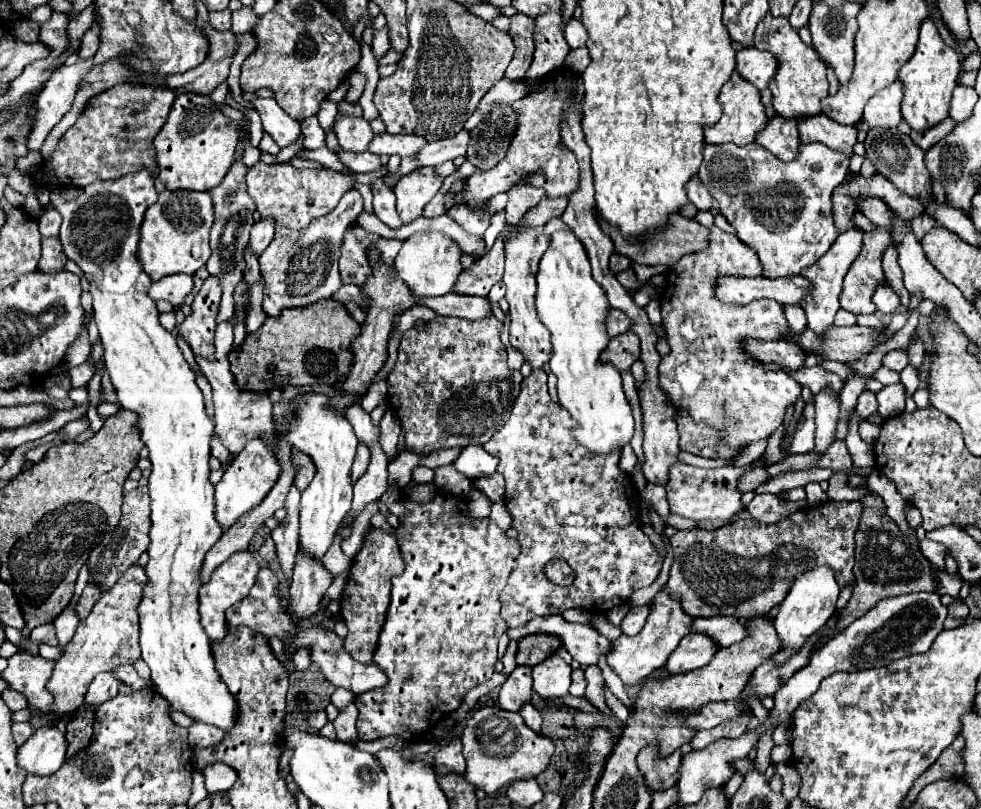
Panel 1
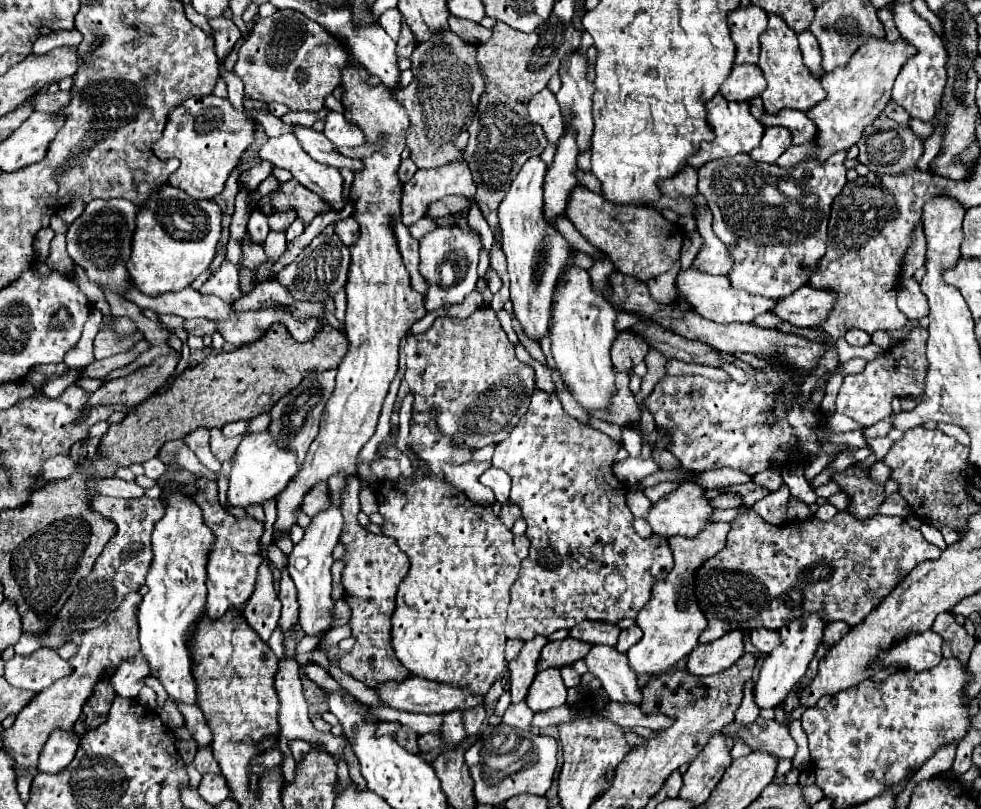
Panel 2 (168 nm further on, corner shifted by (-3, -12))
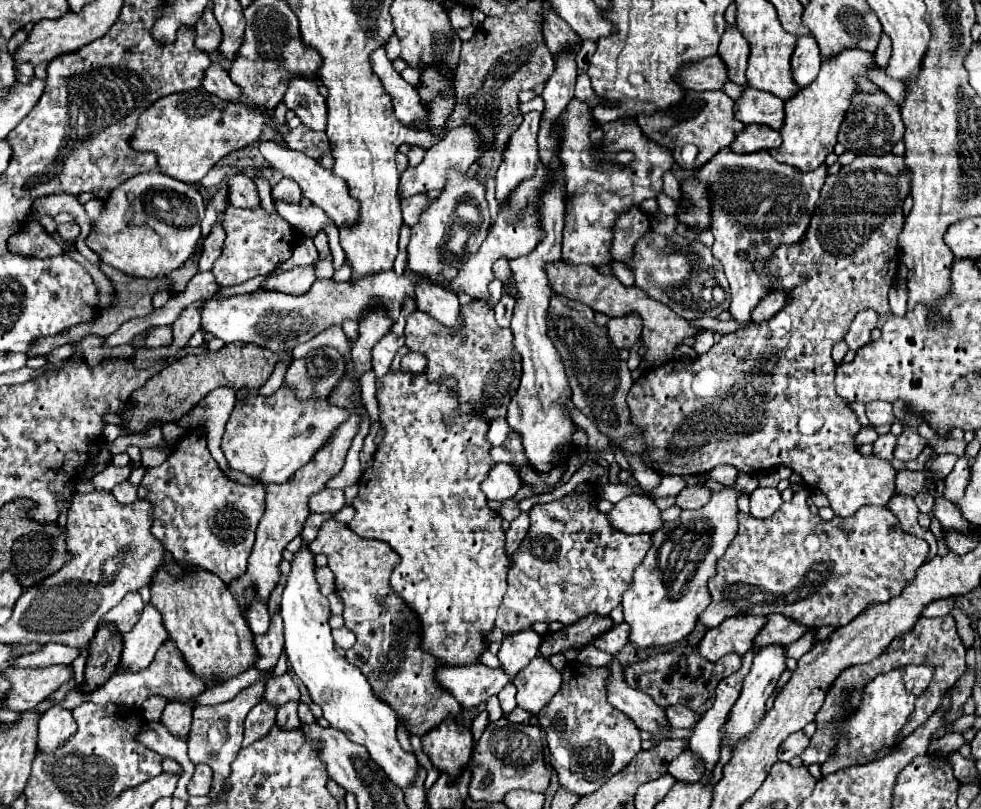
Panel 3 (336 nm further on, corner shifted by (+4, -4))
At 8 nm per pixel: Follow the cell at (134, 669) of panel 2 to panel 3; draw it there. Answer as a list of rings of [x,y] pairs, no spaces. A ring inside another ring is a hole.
[[[149,603],[145,605],[141,619],[137,625],[123,635],[123,651],[121,651],[121,671],[137,673],[143,671],[155,657],[155,651],[165,643],[167,629],[163,627],[163,619],[159,611]]]

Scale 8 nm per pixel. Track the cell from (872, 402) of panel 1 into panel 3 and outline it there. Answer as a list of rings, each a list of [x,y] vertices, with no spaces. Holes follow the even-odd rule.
[[[891,433],[879,435],[877,441],[873,443],[873,455],[881,457],[881,459],[891,459],[893,449],[895,449],[895,435],[891,435]]]

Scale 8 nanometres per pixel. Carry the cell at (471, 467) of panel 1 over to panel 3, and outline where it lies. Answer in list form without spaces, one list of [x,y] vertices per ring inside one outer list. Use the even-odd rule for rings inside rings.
[[[495,463],[485,481],[481,483],[481,489],[487,495],[487,499],[497,499],[497,501],[511,499],[519,491],[519,487],[521,479],[507,463]]]

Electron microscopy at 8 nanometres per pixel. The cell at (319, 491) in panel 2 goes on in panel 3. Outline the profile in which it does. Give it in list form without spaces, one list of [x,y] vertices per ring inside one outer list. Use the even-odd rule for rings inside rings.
[[[323,487],[319,493],[311,495],[309,509],[313,513],[337,513],[345,505],[345,495],[339,489]]]

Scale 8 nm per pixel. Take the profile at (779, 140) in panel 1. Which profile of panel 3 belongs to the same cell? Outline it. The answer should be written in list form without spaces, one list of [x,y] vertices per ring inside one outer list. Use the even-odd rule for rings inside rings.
[[[747,125],[731,145],[735,153],[755,153],[761,149],[773,149],[779,147],[781,135],[779,131],[767,127],[767,125]]]

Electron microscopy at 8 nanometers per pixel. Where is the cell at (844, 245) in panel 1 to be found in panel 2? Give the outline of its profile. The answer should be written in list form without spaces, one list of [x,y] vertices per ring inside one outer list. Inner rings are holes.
[[[808,285],[800,287],[792,295],[780,299],[774,305],[774,315],[796,327],[816,327],[820,325],[834,305],[836,295],[824,289],[812,289]]]

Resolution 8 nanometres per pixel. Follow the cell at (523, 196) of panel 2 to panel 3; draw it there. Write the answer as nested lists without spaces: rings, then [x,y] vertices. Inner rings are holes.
[[[531,111],[523,117],[519,131],[511,137],[511,147],[503,155],[503,167],[497,175],[497,201],[503,207],[505,199],[523,183],[533,177],[539,165],[537,135],[541,127],[541,113]]]

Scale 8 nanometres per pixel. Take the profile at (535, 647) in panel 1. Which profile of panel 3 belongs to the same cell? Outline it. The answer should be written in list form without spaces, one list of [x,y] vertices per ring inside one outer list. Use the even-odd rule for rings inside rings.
[[[587,615],[587,619],[579,619],[579,623],[567,625],[557,633],[549,633],[539,647],[539,653],[549,659],[555,653],[565,653],[569,649],[581,649],[587,643],[593,643],[603,631],[611,629],[611,625],[613,621],[609,617]]]

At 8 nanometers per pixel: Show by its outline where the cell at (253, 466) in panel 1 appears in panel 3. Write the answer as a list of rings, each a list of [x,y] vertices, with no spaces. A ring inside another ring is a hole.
[[[281,387],[271,397],[251,395],[241,405],[237,405],[237,409],[231,413],[231,417],[227,421],[221,449],[223,449],[225,457],[227,457],[227,463],[229,463],[231,471],[241,471],[241,473],[245,473],[245,475],[249,475],[253,479],[259,479],[263,485],[285,483],[299,467],[303,467],[307,461],[311,461],[315,451],[319,447],[323,447],[323,443],[329,439],[331,431],[339,423],[343,423],[343,419],[347,419],[347,413],[343,409],[331,407],[327,401],[299,403],[291,389]]]

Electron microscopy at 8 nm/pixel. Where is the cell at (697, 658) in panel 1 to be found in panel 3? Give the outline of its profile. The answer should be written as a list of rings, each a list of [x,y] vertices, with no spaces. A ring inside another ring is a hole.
[[[753,615],[725,619],[719,627],[713,627],[705,633],[699,643],[699,655],[707,661],[717,661],[727,653],[745,655],[753,647],[753,639],[763,623],[765,617]]]

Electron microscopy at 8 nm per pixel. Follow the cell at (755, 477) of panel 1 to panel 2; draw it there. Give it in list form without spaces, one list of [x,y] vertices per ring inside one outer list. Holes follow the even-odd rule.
[[[718,495],[710,503],[714,503],[716,509],[730,509],[730,507],[740,507],[742,505],[738,495]]]

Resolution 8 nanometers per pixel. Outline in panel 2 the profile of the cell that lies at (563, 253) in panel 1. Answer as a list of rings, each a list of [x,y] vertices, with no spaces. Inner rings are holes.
[[[578,267],[566,273],[566,283],[554,289],[552,299],[552,353],[564,377],[564,385],[588,413],[608,409],[610,397],[614,395],[614,365],[610,361],[610,347],[616,337],[614,307],[600,293],[594,293],[588,271]]]

